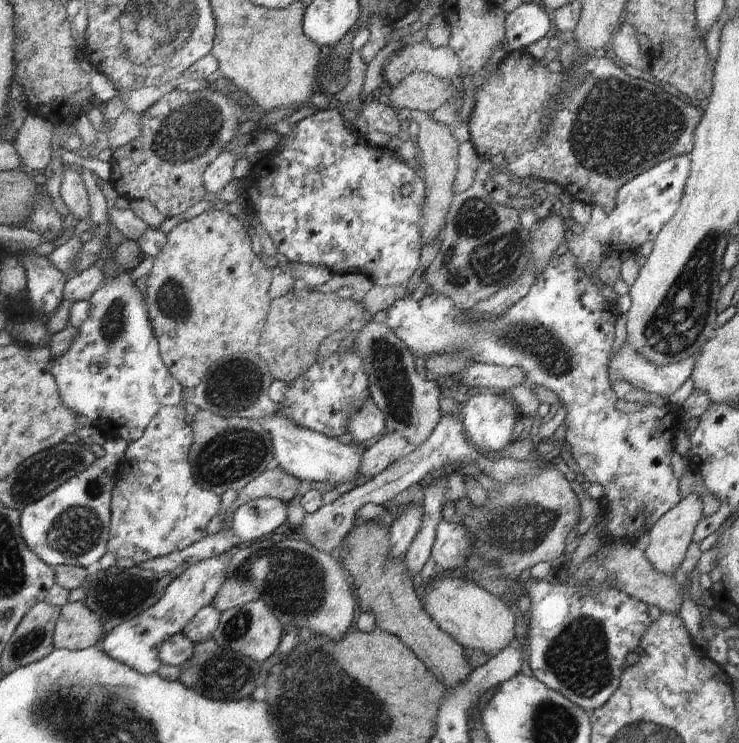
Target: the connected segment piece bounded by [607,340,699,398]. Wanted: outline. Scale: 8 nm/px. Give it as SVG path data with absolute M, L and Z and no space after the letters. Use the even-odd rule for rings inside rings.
M625 340L625 343L614 354L614 357L607 362L607 373L611 386L612 383L619 379L620 381L628 381L636 388L642 389L647 393L662 394L663 398L667 398L676 392L691 376L698 356L699 353L696 353L680 362L658 367L653 362L646 360L645 356L639 355L639 352L630 343L626 343Z

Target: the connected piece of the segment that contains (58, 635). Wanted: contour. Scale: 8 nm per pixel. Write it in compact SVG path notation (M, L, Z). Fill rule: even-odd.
M82 601L67 603L60 608L53 634L56 649L77 651L96 646L102 640L101 636L102 624L94 614L94 608Z

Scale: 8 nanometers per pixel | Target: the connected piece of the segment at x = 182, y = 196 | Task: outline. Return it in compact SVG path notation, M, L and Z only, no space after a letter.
M209 88L193 92L174 89L164 94L153 105L148 104L148 108L142 113L141 131L138 138L114 150L110 159L111 175L108 181L119 196L128 200L149 200L166 219L178 217L190 206L198 204L208 196L203 183L204 171L222 153L226 144L238 136L238 128L243 117L242 111L243 108L236 100Z

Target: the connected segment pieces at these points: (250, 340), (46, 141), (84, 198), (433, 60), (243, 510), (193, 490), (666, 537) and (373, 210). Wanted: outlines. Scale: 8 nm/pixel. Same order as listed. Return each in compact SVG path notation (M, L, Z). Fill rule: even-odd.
M212 207L191 220L178 223L166 235L166 245L164 245L161 252L154 257L152 269L150 270L150 273L147 274L148 278L146 278L145 299L146 314L150 319L153 333L156 335L159 344L159 353L164 364L184 389L198 386L202 378L204 378L206 371L212 366L212 364L214 364L214 362L231 358L233 354L238 356L239 354L243 355L245 352L258 352L261 332L263 331L271 303L268 289L271 280L277 271L273 265L267 265L268 261L265 257L260 257L252 251L252 241L248 236L247 229L248 228L246 228L244 224L240 223L238 218L234 217L234 215L230 214L226 209Z
M32 112L19 122L12 143L23 164L42 172L50 167L54 128L49 120Z
M66 167L61 171L64 173L60 187L62 200L76 220L86 220L91 215L91 206L89 205L89 194L79 169L69 170Z
M425 38L423 41L404 47L386 63L383 70L384 85L395 87L412 73L428 73L450 81L453 76L460 76L461 74L459 58L456 56L456 52L454 52L448 45L435 47Z
M260 497L236 508L232 516L231 529L239 536L241 545L248 544L256 540L270 537L276 528L280 528L286 522L288 515L287 504L274 497Z
M183 404L162 407L152 418L144 434L127 444L123 462L115 469L117 478L111 496L111 521L107 550L119 558L130 558L136 565L184 550L207 535L208 523L222 508L221 498L196 484L189 463L193 443L191 425L184 422Z
M691 493L656 521L649 530L650 542L644 554L658 572L666 576L674 576L678 566L684 560L688 545L693 541L696 525L702 519L702 497L698 493Z
M326 109L325 111L316 111L311 116L305 117L296 123L296 128L288 136L285 144L271 150L272 162L264 160L262 164L251 166L248 176L249 184L246 202L252 206L252 210L260 222L262 222L268 236L278 248L278 252L286 255L289 262L308 263L309 265L324 265L333 269L334 273L364 273L376 286L394 286L395 284L405 284L409 278L420 267L420 250L423 246L421 243L421 226L423 224L423 200L425 198L425 184L423 180L416 175L403 160L400 160L394 152L388 147L370 146L366 138L356 129L346 127L342 116L337 110ZM404 184L412 186L412 192L409 196L402 196L400 189Z

